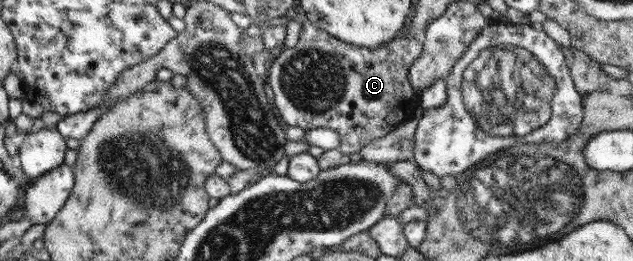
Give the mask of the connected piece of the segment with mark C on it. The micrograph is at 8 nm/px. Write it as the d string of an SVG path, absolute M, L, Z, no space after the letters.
M305 21L300 30L299 40L293 48L285 48L280 54L280 56L273 62L270 66L269 74L269 84L273 89L275 108L281 116L281 120L285 122L288 126L299 126L299 128L304 128L305 130L311 130L313 128L328 128L335 130L340 136L340 145L338 150L343 153L343 155L352 155L354 153L361 152L361 149L365 144L375 140L376 138L383 138L386 134L389 134L396 126L399 126L402 122L407 122L414 117L415 109L420 106L420 99L416 98L415 92L410 85L410 80L408 79L408 70L413 64L413 61L420 58L422 53L423 45L422 42L417 41L415 38L407 37L402 33L396 34L396 39L386 42L381 45L379 49L370 49L365 47L358 47L348 42L343 42L341 39L335 38L330 34L327 34L324 30L316 28L313 24Z

